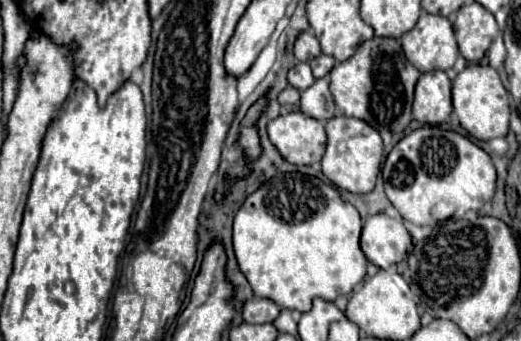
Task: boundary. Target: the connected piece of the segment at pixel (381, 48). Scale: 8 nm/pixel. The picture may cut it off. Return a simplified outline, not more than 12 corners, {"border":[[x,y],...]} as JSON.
{"border":[[372,37],[328,77],[342,115],[402,133],[420,71]]}

